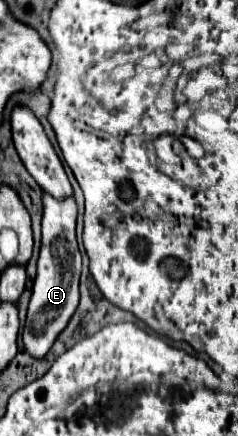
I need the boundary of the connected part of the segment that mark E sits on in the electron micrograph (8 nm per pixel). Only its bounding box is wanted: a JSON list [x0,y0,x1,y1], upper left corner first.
[24,193,82,357]

